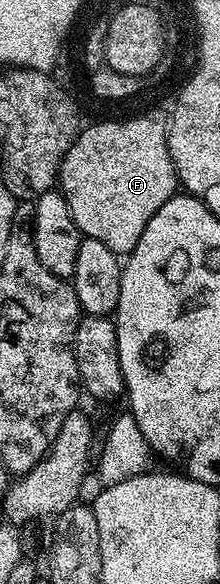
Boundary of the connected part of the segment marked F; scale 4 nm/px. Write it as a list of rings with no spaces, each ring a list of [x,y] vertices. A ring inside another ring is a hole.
[[[127,116],[122,122],[97,122],[94,126],[87,127],[86,130],[84,127],[78,133],[77,139],[71,144],[67,156],[63,156],[59,175],[59,189],[61,195],[67,200],[67,208],[71,208],[71,220],[75,220],[75,224],[81,229],[84,237],[99,240],[99,244],[107,244],[107,248],[111,248],[114,254],[118,256],[128,256],[135,248],[135,244],[139,244],[139,236],[143,236],[143,228],[147,228],[147,220],[151,220],[151,216],[155,216],[155,212],[159,212],[159,208],[163,208],[163,204],[167,204],[167,200],[171,200],[179,190],[177,169],[171,160],[171,152],[169,151],[167,123],[156,119],[155,116],[141,118],[140,120],[137,120],[134,116]]]

